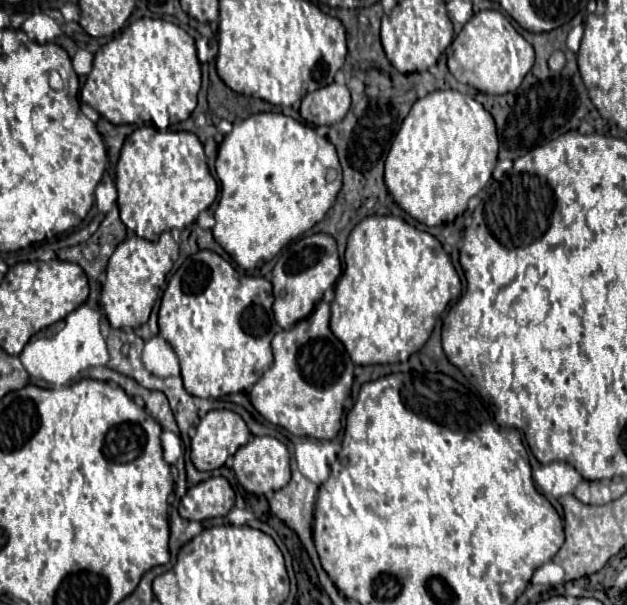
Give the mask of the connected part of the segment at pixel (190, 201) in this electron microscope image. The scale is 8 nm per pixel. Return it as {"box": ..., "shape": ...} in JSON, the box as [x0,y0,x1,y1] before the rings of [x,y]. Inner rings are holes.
{"box":[115,128,217,240],"shape":[[[137,128],[121,148],[115,182],[123,224],[147,240],[157,240],[165,230],[183,230],[217,198],[217,182],[207,168],[203,144],[193,132]]]}

